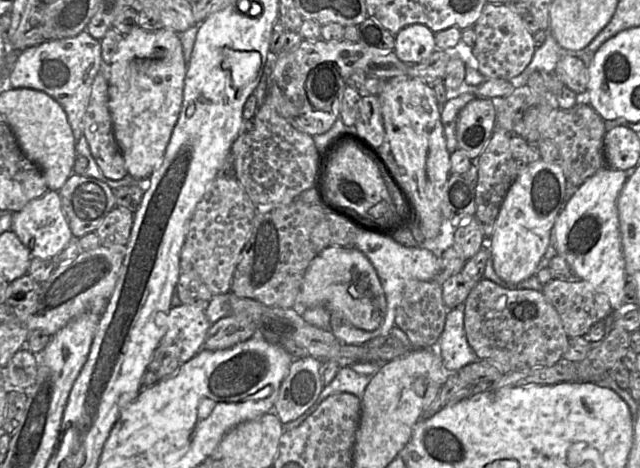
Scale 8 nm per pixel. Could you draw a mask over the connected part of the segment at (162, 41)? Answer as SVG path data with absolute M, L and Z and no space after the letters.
M138 25L126 34L105 72L108 74L108 107L115 141L123 155L127 175L137 180L149 178L160 165L180 115L187 64L178 34L162 26L143 29Z

